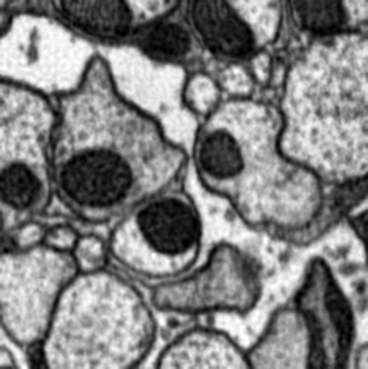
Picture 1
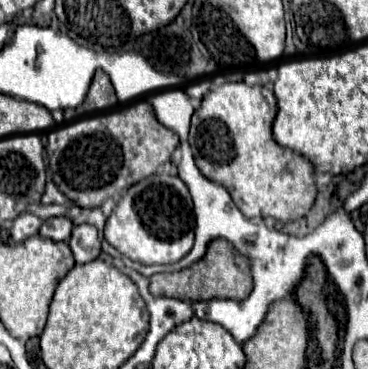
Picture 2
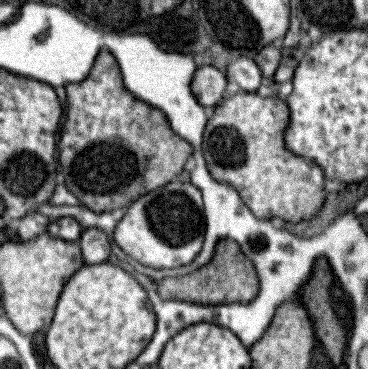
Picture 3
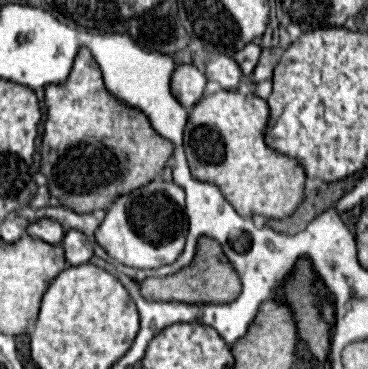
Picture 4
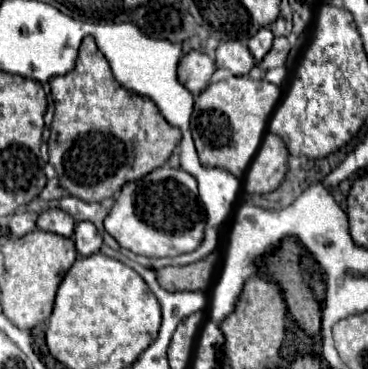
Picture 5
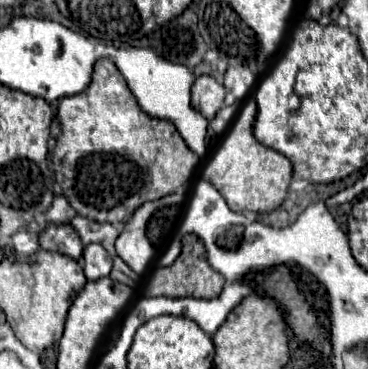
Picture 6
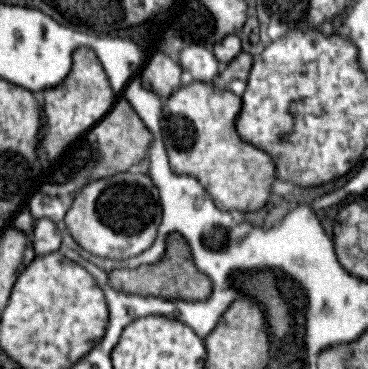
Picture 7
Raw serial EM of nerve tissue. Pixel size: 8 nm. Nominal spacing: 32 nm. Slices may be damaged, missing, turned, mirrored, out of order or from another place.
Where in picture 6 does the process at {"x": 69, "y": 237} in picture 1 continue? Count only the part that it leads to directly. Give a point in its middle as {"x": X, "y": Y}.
{"x": 62, "y": 238}

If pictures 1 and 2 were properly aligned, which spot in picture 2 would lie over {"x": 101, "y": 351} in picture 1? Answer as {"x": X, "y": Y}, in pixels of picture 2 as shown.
{"x": 99, "y": 344}

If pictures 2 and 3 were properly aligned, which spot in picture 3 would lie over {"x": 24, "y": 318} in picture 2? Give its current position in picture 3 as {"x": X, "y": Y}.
{"x": 32, "y": 314}

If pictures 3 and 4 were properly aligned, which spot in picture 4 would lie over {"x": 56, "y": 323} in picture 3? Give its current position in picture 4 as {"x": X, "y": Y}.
{"x": 41, "y": 325}

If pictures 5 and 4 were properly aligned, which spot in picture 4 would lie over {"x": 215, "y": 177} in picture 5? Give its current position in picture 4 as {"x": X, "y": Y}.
{"x": 201, "y": 190}

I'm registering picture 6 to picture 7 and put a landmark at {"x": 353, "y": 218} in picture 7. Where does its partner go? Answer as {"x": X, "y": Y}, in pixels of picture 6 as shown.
{"x": 367, "y": 212}

